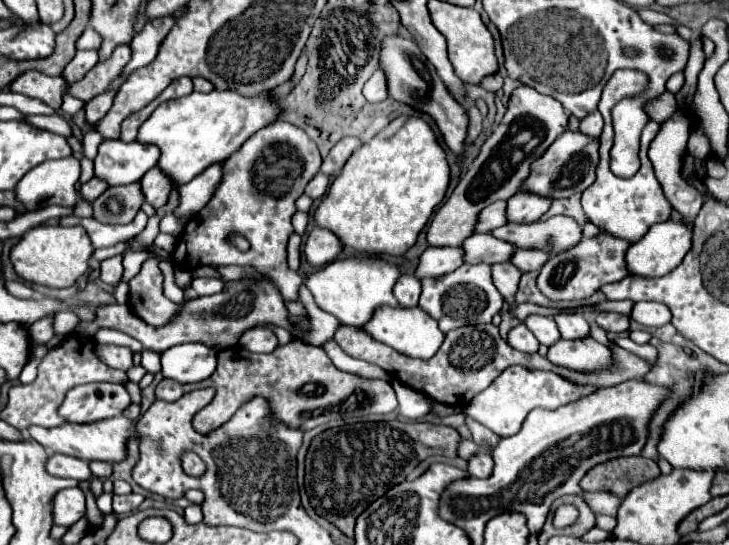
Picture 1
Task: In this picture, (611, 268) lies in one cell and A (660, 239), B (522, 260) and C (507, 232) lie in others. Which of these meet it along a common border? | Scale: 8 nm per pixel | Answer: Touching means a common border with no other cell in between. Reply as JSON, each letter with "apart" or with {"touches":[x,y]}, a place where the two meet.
{"A":{"touches":[626,259]},"B":{"touches":[543,264]},"C":{"touches":[567,248]}}

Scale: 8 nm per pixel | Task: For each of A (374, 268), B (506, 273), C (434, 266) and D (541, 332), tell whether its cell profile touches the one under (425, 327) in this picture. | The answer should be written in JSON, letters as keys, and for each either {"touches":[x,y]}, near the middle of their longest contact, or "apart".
{"A":{"touches":[376,308]},"B":"apart","C":"apart","D":"apart"}

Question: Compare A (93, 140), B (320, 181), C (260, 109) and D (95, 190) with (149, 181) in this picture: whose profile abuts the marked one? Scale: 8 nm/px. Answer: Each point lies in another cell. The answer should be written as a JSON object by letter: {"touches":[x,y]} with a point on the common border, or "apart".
{"A":"apart","B":"apart","C":{"touches":[167,174]},"D":"apart"}

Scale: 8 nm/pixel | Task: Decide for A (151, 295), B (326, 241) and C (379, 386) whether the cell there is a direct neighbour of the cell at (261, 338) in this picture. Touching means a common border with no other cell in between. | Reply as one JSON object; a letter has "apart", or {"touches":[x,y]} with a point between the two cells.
{"A":"apart","B":"apart","C":{"touches":[256,352]}}

